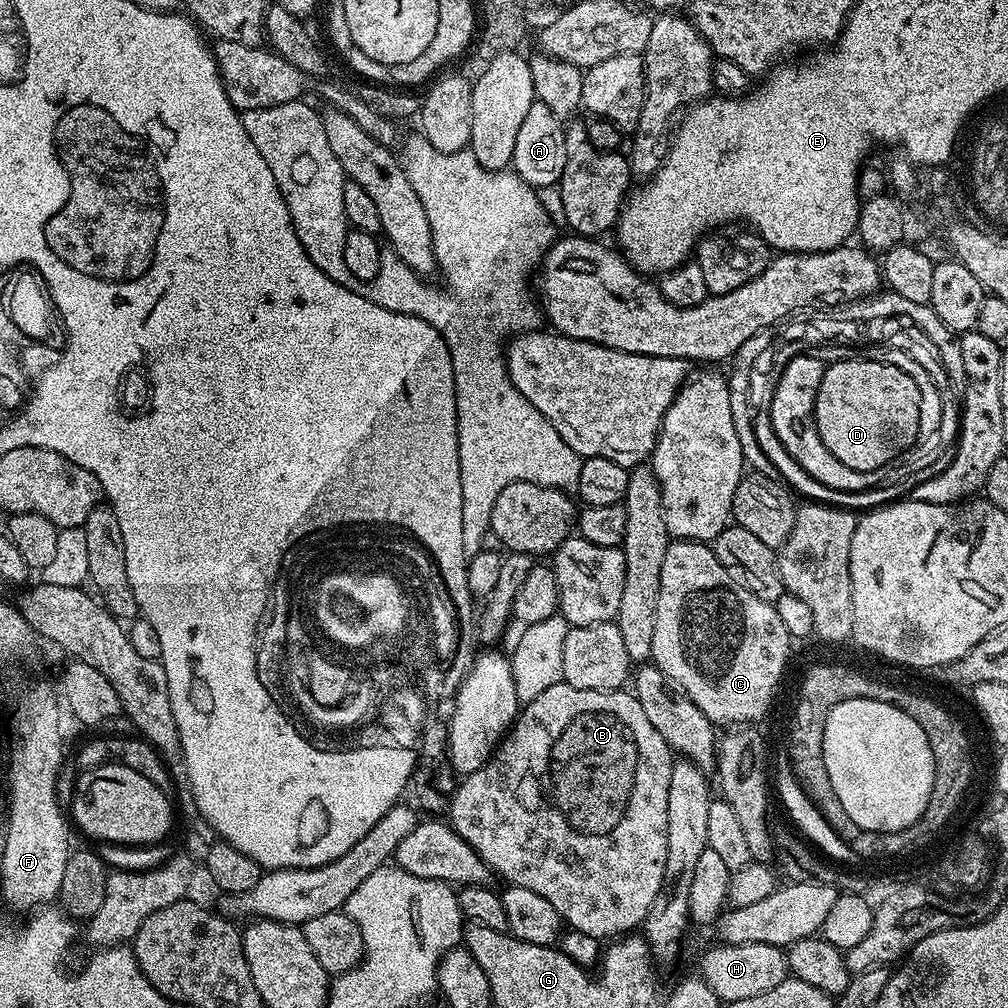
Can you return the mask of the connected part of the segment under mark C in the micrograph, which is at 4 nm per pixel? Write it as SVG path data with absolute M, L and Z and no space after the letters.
M676 540L669 543L666 559L662 561L658 610L654 614L654 646L652 647L651 663L656 664L658 670L662 670L662 674L666 674L666 678L670 678L673 684L683 690L690 698L690 702L694 702L694 706L698 706L698 710L702 710L702 714L706 714L706 718L710 718L710 722L714 726L721 726L720 724L748 726L756 722L752 720L760 720L767 714L768 707L771 706L772 699L776 696L776 687L779 686L780 679L784 676L784 667L788 664L788 655L792 652L792 644L794 644L794 638L786 630L786 626L782 626L782 618L778 618L776 605L762 602L762 598L758 598L754 594L750 594L750 590L738 586L738 582L734 582L734 578L730 578L730 574L726 574L726 566L722 566L722 562L718 562L716 551L712 547L707 543L694 540Z

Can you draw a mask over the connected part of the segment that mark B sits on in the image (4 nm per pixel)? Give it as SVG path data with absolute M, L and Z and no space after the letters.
M561 682L550 686L550 690L538 694L538 698L523 705L516 723L508 729L488 761L457 783L456 790L450 797L446 816L454 831L471 844L472 849L488 863L489 869L495 875L497 872L502 879L508 880L504 882L511 887L534 890L534 894L546 898L546 902L554 906L561 921L571 931L590 934L601 941L607 936L620 938L643 925L654 898L658 898L658 890L666 874L666 801L670 794L673 763L672 749L662 738L662 734L654 730L631 691L578 690Z

